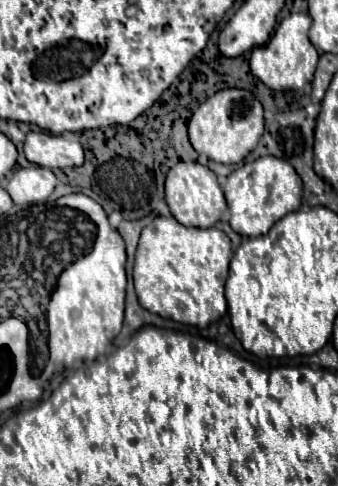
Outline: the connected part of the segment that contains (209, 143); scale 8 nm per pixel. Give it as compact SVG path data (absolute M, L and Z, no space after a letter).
M222 89L202 103L190 123L188 135L190 143L198 153L204 153L216 163L242 163L244 157L258 145L264 133L264 117L260 101L244 89Z

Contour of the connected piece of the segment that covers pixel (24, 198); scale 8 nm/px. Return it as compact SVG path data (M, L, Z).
M46 167L18 169L8 181L6 191L12 201L22 203L44 203L56 187L56 175Z

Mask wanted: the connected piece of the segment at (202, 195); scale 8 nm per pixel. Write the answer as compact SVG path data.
M178 163L168 171L166 203L176 221L186 227L214 227L226 211L226 199L216 181L216 175L200 163Z

